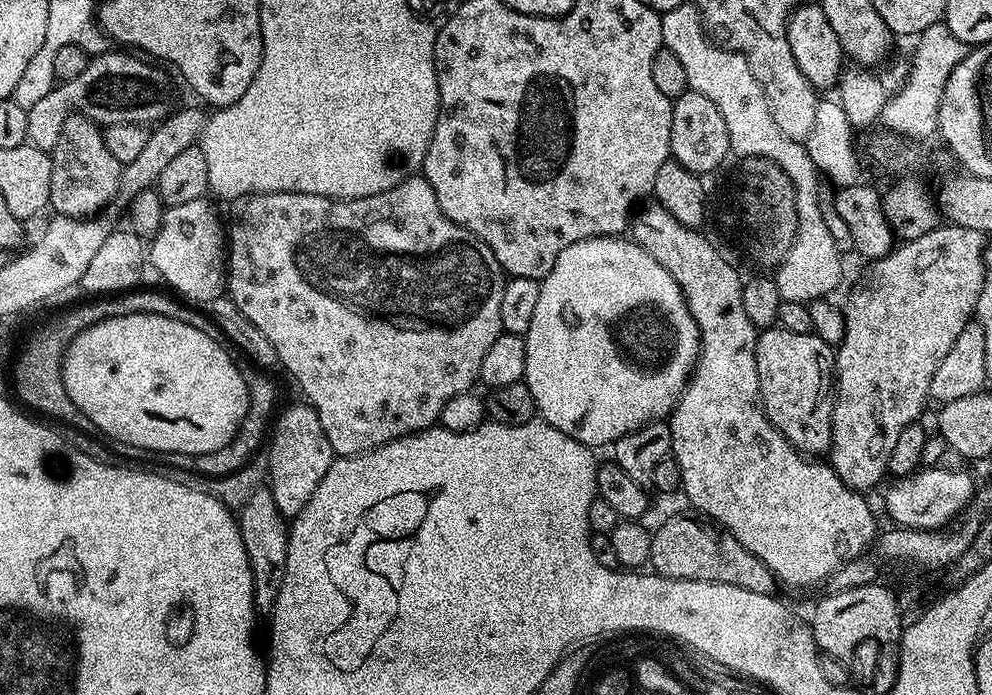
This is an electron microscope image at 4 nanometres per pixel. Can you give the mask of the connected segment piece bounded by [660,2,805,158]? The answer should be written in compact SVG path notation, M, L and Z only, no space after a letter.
M690 2L674 6L674 10L661 15L660 21L663 47L680 59L689 89L698 94L706 94L706 98L710 98L710 102L718 106L718 114L722 114L722 119L726 122L728 146L733 157L743 157L744 148L749 148L749 153L769 158L805 155L805 145L794 138L786 138L786 134L782 134L778 127L778 122L774 122L774 114L770 114L768 99L762 86L758 86L758 78L754 78L750 70L750 62L746 62L742 54L721 46L706 35L704 22L696 7Z

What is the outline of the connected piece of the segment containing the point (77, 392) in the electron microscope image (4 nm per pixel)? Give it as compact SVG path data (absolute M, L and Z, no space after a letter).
M135 312L125 316L106 318L86 330L82 330L68 344L64 351L64 365L62 366L62 382L70 402L90 418L93 429L128 448L141 448L144 452L173 452L176 456L191 458L205 456L214 450L222 450L234 438L234 434L240 430L241 422L248 413L248 387L240 373L241 365L232 361L232 356L223 348L220 340L210 338L208 332L194 330L194 326L186 326L186 322L178 322L178 318L163 316L157 312Z

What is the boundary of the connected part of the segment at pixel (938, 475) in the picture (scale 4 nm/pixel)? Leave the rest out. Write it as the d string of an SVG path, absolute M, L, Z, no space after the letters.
M921 467L911 476L901 476L884 492L884 508L893 525L902 528L943 528L952 523L974 499L972 480L952 468Z

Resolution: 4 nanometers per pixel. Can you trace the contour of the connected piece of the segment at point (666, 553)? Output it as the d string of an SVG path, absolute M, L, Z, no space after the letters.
M672 516L660 529L652 532L650 568L655 575L675 580L738 586L742 590L754 590L754 594L767 596L777 591L776 575L754 554L750 554L750 550L746 550L746 546L742 546L734 534L715 522L692 516Z

